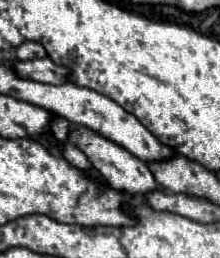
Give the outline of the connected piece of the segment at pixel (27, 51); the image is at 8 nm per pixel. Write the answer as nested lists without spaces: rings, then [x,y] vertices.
[[[23,42],[19,48],[17,48],[17,58],[25,60],[25,58],[45,58],[47,52],[45,48],[39,44],[39,42]]]

